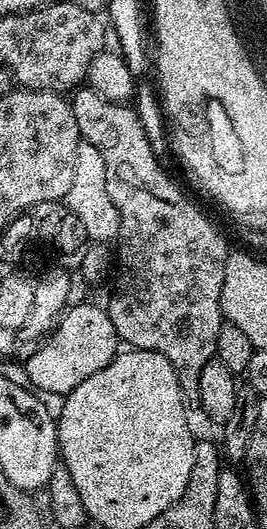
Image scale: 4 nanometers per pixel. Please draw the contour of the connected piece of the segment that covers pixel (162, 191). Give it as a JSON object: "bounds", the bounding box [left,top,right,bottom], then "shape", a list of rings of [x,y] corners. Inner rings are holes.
{"bounds":[70,86,230,410],"shape":[[[81,86],[75,91],[71,93],[70,96],[70,103],[73,108],[76,110],[76,121],[78,122],[78,130],[80,131],[81,137],[85,141],[88,141],[92,143],[94,146],[98,148],[100,151],[100,154],[102,154],[102,159],[105,162],[105,168],[106,168],[106,191],[108,194],[110,194],[110,199],[112,202],[114,202],[114,206],[117,207],[118,214],[120,215],[120,229],[118,230],[115,239],[114,239],[114,256],[115,259],[118,261],[118,268],[120,264],[120,273],[116,276],[116,289],[112,292],[112,297],[109,298],[108,304],[106,303],[106,311],[108,314],[108,317],[110,318],[110,322],[114,322],[114,330],[116,331],[117,337],[121,341],[124,340],[129,349],[134,348],[141,348],[142,350],[150,350],[151,352],[157,352],[158,354],[162,354],[166,359],[170,362],[170,366],[174,366],[174,374],[178,374],[178,386],[182,390],[182,394],[184,395],[184,406],[185,408],[189,410],[196,410],[200,407],[200,395],[198,394],[198,378],[202,378],[202,366],[206,366],[206,362],[210,362],[212,359],[214,359],[216,354],[216,339],[218,338],[218,330],[220,329],[221,323],[222,323],[222,313],[220,311],[220,291],[222,290],[222,282],[224,281],[224,271],[226,270],[226,258],[228,257],[228,253],[230,251],[230,245],[227,244],[226,241],[224,241],[224,236],[222,233],[219,232],[218,229],[215,228],[214,225],[211,224],[210,221],[208,221],[208,216],[206,213],[203,212],[202,209],[199,208],[196,204],[191,204],[190,201],[187,200],[186,197],[184,197],[184,192],[182,189],[179,188],[178,185],[175,184],[174,181],[171,180],[170,177],[167,176],[166,173],[164,173],[164,168],[162,165],[160,165],[160,160],[158,157],[156,157],[156,152],[154,149],[152,149],[152,140],[150,137],[148,137],[148,132],[146,129],[144,129],[144,124],[142,121],[140,121],[140,116],[138,113],[135,112],[134,109],[132,109],[132,106],[129,106],[128,104],[115,104],[114,102],[110,102],[106,98],[102,98],[102,94],[98,94],[96,91],[93,90],[93,88],[89,88],[87,86]]]}

